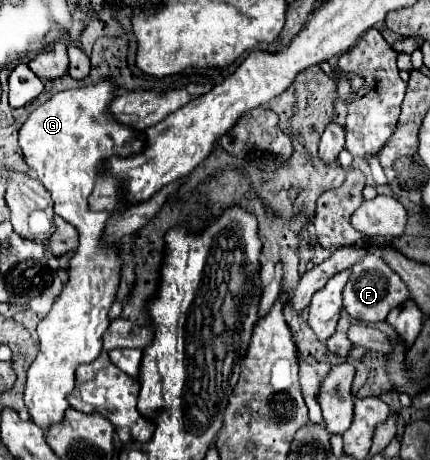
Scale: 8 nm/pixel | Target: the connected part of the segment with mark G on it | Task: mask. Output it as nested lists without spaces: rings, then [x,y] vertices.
[[[109,81],[61,91],[39,105],[19,131],[19,145],[33,177],[51,193],[55,213],[79,231],[79,247],[69,261],[69,279],[55,299],[51,313],[37,327],[39,353],[27,371],[25,407],[43,431],[63,421],[65,409],[69,407],[65,397],[73,391],[77,365],[99,357],[103,333],[109,327],[107,313],[119,285],[121,263],[117,251],[113,245],[101,247],[101,233],[111,213],[95,213],[87,205],[101,163],[111,155],[127,157],[129,153],[137,153],[143,143],[137,133],[105,121],[105,105],[113,99],[113,91],[115,85]]]

